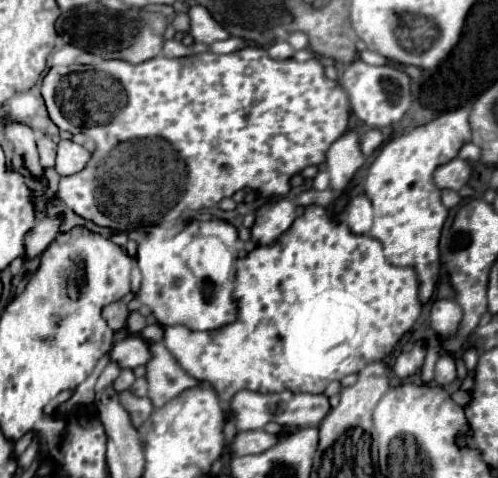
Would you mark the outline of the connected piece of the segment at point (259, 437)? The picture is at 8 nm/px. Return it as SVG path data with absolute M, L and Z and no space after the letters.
M264 430L236 432L236 440L232 440L232 452L236 452L236 456L260 454L260 452L266 452L276 442L280 442L280 438L272 436L272 434L266 434Z

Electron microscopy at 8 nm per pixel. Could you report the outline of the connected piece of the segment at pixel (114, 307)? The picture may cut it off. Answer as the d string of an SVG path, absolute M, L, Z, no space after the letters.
M114 302L108 308L104 308L104 318L108 320L108 324L110 324L110 328L114 332L126 326L126 318L128 318L128 312L126 310L128 308L126 308L124 302Z

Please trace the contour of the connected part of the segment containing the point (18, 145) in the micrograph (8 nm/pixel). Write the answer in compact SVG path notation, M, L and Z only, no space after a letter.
M6 122L6 138L12 142L14 152L24 158L24 168L30 172L30 176L42 180L44 178L44 168L38 162L36 134L24 124Z

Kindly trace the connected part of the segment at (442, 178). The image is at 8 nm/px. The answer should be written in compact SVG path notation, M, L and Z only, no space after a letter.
M454 158L448 164L436 168L436 172L434 172L434 184L440 190L444 190L444 188L460 190L468 182L470 174L472 174L472 166L466 160Z

